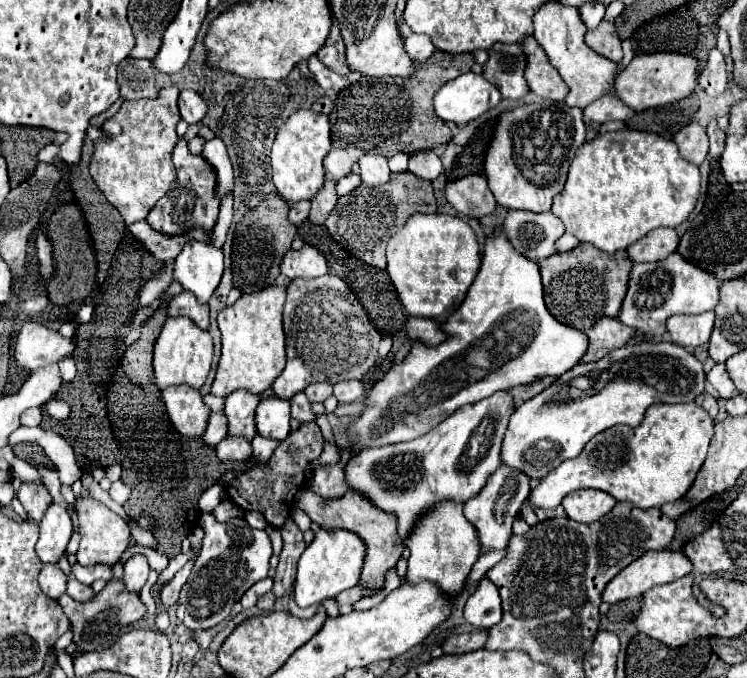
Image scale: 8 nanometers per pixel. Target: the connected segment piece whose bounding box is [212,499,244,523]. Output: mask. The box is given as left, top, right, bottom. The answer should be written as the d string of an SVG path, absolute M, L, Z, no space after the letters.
M224 499L224 501L220 501L220 505L212 511L212 515L214 515L216 521L224 523L224 521L230 521L230 519L242 517L244 511L242 511L242 509L236 509L236 505L234 505L232 501L226 501L226 499Z

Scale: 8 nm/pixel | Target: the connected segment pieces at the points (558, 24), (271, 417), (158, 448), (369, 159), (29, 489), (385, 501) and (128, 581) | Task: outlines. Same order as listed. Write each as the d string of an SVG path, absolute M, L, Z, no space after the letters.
M546 3L542 9L538 9L534 17L534 39L538 45L546 51L550 63L558 69L560 77L570 87L570 93L566 97L568 107L580 107L584 109L592 101L614 95L614 81L618 75L618 63L608 61L602 55L596 55L586 43L584 43L586 27L580 21L578 7L566 7L558 3Z
M266 395L256 409L256 429L262 437L286 439L290 433L290 403Z
M166 305L160 307L148 325L142 329L142 337L128 347L126 359L110 363L110 373L104 369L100 379L104 385L98 393L104 393L104 405L108 407L108 421L120 445L122 483L132 487L132 497L124 503L124 511L132 519L150 515L154 519L152 535L158 543L156 551L168 559L182 551L182 541L196 527L200 515L198 499L214 483L218 483L230 469L246 469L240 463L224 463L216 457L214 449L208 449L200 439L180 437L166 415L162 395L154 385L152 371L152 347L166 321Z
M372 153L364 155L364 157L360 157L358 165L362 183L366 183L366 185L376 187L376 185L384 185L390 179L390 169L382 155L372 155Z
M24 483L20 487L18 499L20 499L20 503L24 505L24 509L28 513L28 519L34 521L34 523L42 521L46 509L52 503L52 497L50 497L50 493L44 485L28 485L28 483Z
M494 393L478 403L464 405L456 413L452 413L448 419L444 419L440 425L436 425L432 431L428 431L424 437L418 437L414 441L396 443L388 447L378 449L366 449L352 457L346 465L346 481L350 489L356 489L358 493L366 493L366 497L386 513L396 513L396 529L402 541L410 537L412 529L418 525L420 517L428 513L428 509L434 509L434 505L444 501L454 503L466 503L472 497L476 497L482 487L486 485L488 477L500 467L500 443L504 437L504 431L508 427L508 419L514 413L514 403L508 393Z
M134 555L124 565L124 585L130 593L140 593L148 581L148 561L144 555Z

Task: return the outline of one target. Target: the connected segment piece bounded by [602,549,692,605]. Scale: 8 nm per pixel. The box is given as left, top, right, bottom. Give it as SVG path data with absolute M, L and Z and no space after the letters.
M664 549L664 551L646 551L642 557L638 557L628 567L624 567L622 573L618 573L608 583L608 589L604 589L604 593L602 593L602 601L606 601L606 603L612 605L612 603L618 603L618 601L624 601L624 599L640 597L650 587L662 585L662 583L670 583L674 579L680 579L680 577L688 575L690 571L692 571L692 563L680 551L670 551L670 549Z

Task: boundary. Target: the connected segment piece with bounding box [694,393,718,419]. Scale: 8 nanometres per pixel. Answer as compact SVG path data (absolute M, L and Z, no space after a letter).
M702 393L702 395L698 395L698 397L694 399L694 403L700 405L700 407L704 407L704 409L710 413L710 417L716 419L716 415L718 415L718 403L716 403L716 399L714 399L712 395Z

